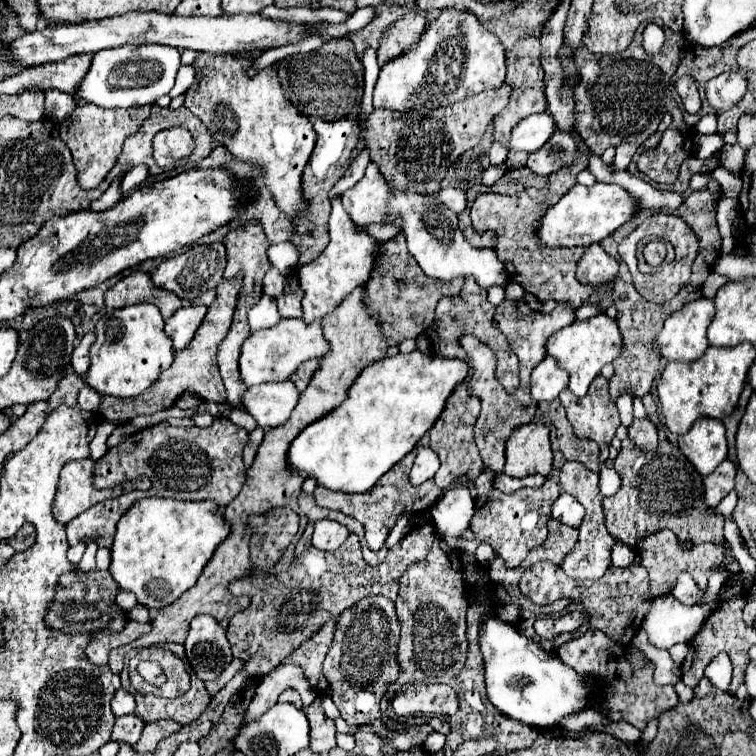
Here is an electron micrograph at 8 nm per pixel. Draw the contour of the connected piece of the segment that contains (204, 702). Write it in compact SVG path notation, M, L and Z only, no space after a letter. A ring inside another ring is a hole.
M191 676L189 692L185 692L183 696L177 696L177 698L157 698L157 696L139 694L135 690L133 690L133 696L137 700L135 714L143 722L171 718L179 724L191 724L211 702L211 696L209 696L205 684L197 676Z

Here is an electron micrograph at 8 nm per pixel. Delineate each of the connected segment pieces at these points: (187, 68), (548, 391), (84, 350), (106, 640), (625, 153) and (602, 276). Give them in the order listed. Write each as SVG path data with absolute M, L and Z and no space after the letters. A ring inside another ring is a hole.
M185 64L179 68L179 74L177 74L177 80L175 80L175 86L173 86L173 92L169 92L171 98L183 94L185 90L189 90L189 86L193 84L193 78L195 78L195 68L193 64Z
M545 356L531 374L531 396L537 402L553 402L569 384L569 374L555 364L551 356Z
M85 334L81 338L81 342L75 346L73 350L73 356L71 356L71 368L73 372L77 372L79 376L85 376L87 370L89 370L89 348L93 344L95 336L93 334Z
M98 631L93 638L91 638L91 642L89 642L89 646L87 646L87 658L91 660L91 662L95 662L95 664L107 664L107 660L109 660L109 652L113 650L113 648L117 648L120 646L119 633L106 632L106 631Z
M619 144L611 168L613 170L627 170L627 166L629 166L629 162L631 162L631 158L633 158L633 154L635 154L637 148L639 146L635 146L635 144Z
M591 244L589 248L585 248L585 256L581 256L581 260L577 262L577 280L585 282L585 284L605 284L605 282L613 282L617 274L617 260L613 256L609 256L601 244Z

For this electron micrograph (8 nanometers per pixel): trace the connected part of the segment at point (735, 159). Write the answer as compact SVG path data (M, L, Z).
M727 144L721 150L721 166L733 174L741 174L745 150L739 144Z

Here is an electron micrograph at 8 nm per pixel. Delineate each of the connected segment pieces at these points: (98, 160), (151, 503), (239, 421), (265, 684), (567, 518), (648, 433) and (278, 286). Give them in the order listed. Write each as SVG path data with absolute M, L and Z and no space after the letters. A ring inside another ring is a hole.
M77 104L75 112L59 124L59 134L61 140L69 146L71 154L73 154L73 162L77 166L79 172L79 184L85 190L97 188L105 176L111 172L111 168L115 166L119 154L121 154L121 146L123 142L133 136L135 132L139 132L141 124L147 120L151 112L151 106L137 106L137 108L101 108L95 104Z
M141 498L121 516L117 524L109 572L123 590L129 590L137 596L139 604L149 610L161 610L197 582L201 570L213 556L215 548L227 538L227 534L229 524L221 514L217 514L217 504L213 504L213 500L179 502L173 498Z
M235 407L231 409L229 418L231 418L231 420L237 424L237 426L241 426L241 428L245 428L245 430L249 430L249 432L251 432L251 430L257 426L257 424L255 424L255 420L253 420L249 414L245 414L245 412Z
M285 664L285 666L277 666L273 672L269 672L263 682L259 684L249 708L245 710L243 716L243 724L249 724L253 720L257 720L259 716L263 716L271 706L275 706L279 694L285 688L293 688L301 694L301 700L305 706L309 706L317 692L311 690L307 678L303 676L303 670L297 664Z
M561 494L559 500L555 500L551 508L551 516L569 526L579 526L583 520L583 514L585 510L581 508L581 504L569 494Z
M649 418L643 420L633 420L633 424L629 426L629 438L637 444L637 448L641 448L643 452L653 452L657 450L659 438L657 438L657 428Z
M271 266L269 272L265 274L265 280L263 280L263 292L269 294L271 298L277 298L283 294L283 274Z

